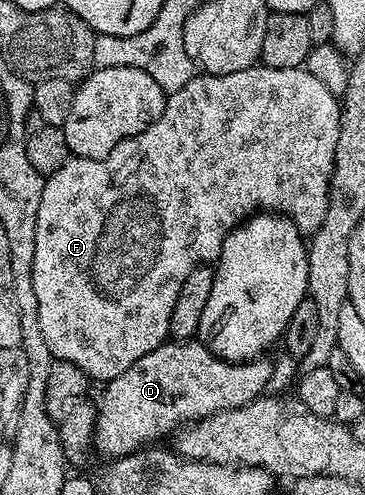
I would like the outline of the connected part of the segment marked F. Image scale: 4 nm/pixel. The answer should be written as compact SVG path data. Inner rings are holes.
M255 65L251 68L243 68L243 72L231 72L230 74L207 74L198 73L187 84L183 84L183 88L172 91L165 99L165 110L161 113L161 118L155 120L143 132L139 132L135 136L131 136L127 140L123 140L117 145L112 152L105 158L79 158L70 157L69 161L63 164L63 168L59 168L54 174L45 178L45 187L43 188L43 196L39 200L39 212L37 213L37 231L35 232L35 264L33 265L33 283L35 284L35 300L39 300L39 328L43 332L43 340L47 340L47 348L56 360L67 360L71 364L75 364L75 368L83 368L83 372L90 380L99 380L98 383L104 384L110 382L115 376L123 376L123 372L127 372L127 368L131 368L131 364L135 364L135 360L143 360L143 356L147 356L147 352L151 352L155 348L165 345L170 337L169 321L171 320L171 308L175 308L175 296L179 296L179 288L183 288L183 280L187 280L187 276L191 276L191 272L196 266L216 263L218 256L221 255L223 244L227 240L227 236L236 226L241 225L246 218L258 212L272 212L282 216L288 216L295 225L301 229L302 235L311 236L319 228L319 224L323 224L323 216L327 216L327 208L329 207L329 185L331 184L331 176L333 175L333 165L335 164L335 144L339 144L339 124L341 123L341 103L338 95L333 94L326 84L317 79L306 68L271 68L270 66Z

